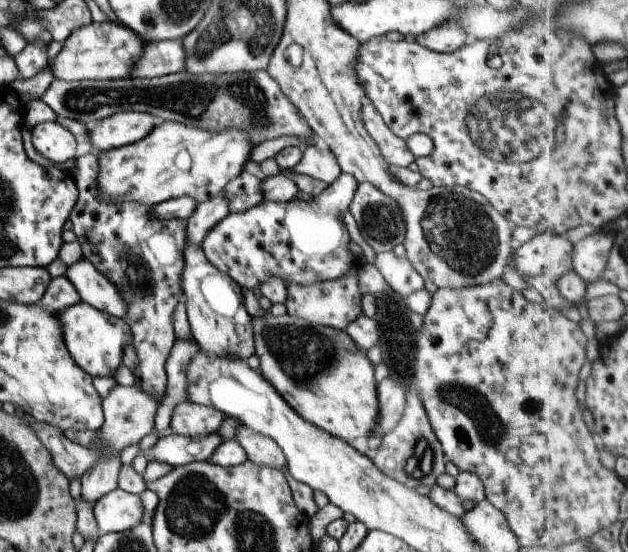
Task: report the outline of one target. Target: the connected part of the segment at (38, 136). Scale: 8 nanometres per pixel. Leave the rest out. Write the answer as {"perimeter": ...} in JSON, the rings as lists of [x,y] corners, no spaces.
{"perimeter":[[[56,121],[37,124],[32,129],[32,143],[43,158],[57,164],[75,157],[75,136]]]}

